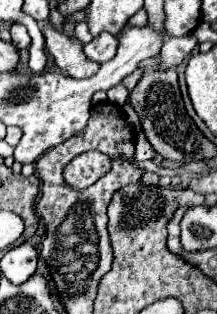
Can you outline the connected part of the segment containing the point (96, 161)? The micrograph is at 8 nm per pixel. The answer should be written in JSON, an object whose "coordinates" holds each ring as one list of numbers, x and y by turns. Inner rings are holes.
{"coordinates":[[91,150,75,156,63,170,63,178,71,188,83,190,109,172,109,156]]}

